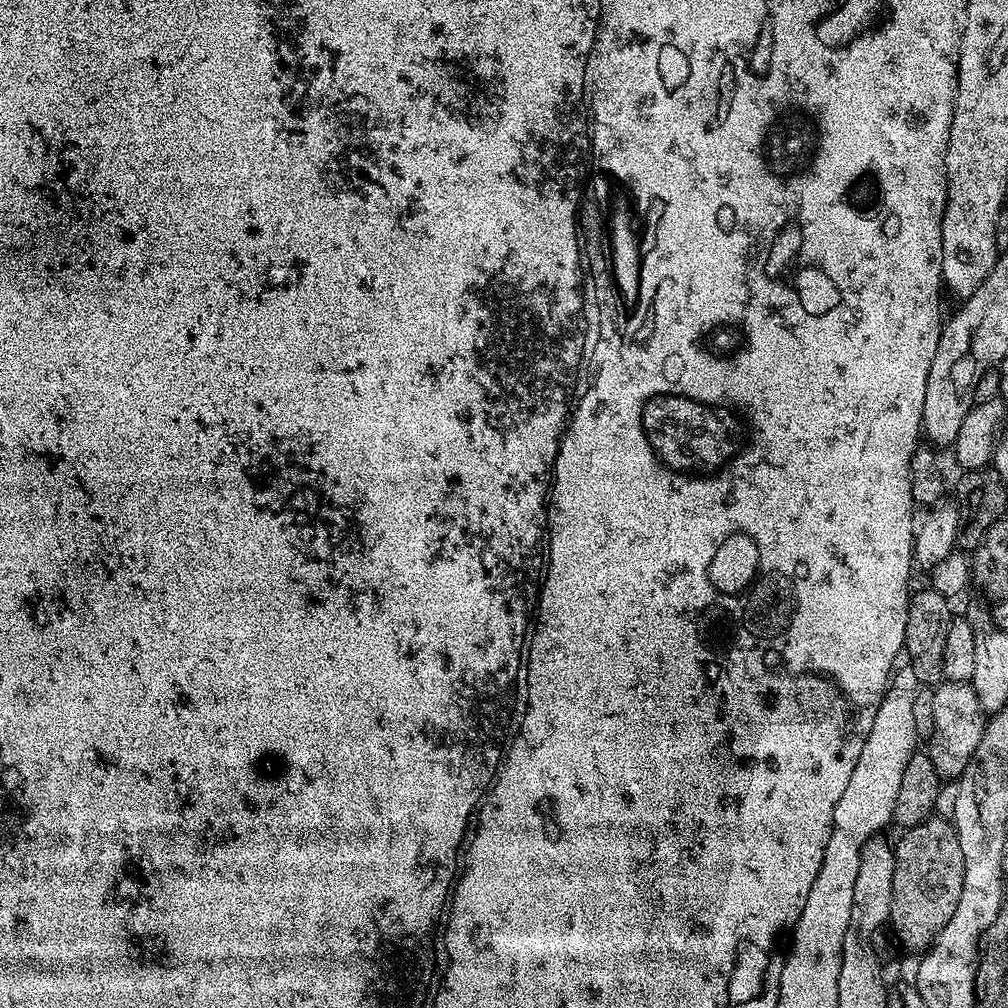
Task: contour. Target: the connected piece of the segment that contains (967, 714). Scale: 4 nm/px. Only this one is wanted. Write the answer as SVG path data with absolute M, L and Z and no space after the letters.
M944 680L931 689L932 694L932 731L933 740L926 745L929 758L934 762L942 778L959 778L972 760L974 750L980 741L982 720L978 694L974 694L971 683L963 684Z

